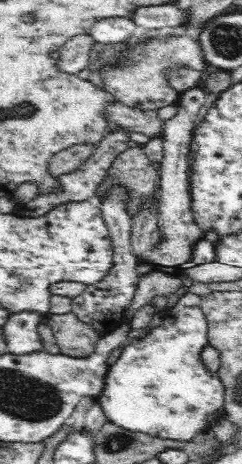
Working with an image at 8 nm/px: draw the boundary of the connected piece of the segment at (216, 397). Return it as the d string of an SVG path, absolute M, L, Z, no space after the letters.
M187 293L176 305L173 310L163 313L164 320L158 328L151 329L140 339L133 338L127 346L122 347L119 358L110 364L106 373L105 387L96 398L101 403L107 420L127 431L189 442L199 432L209 429L225 417L223 406L226 389L218 373L211 371L201 359L201 352L209 345L209 325L200 308L200 296Z

